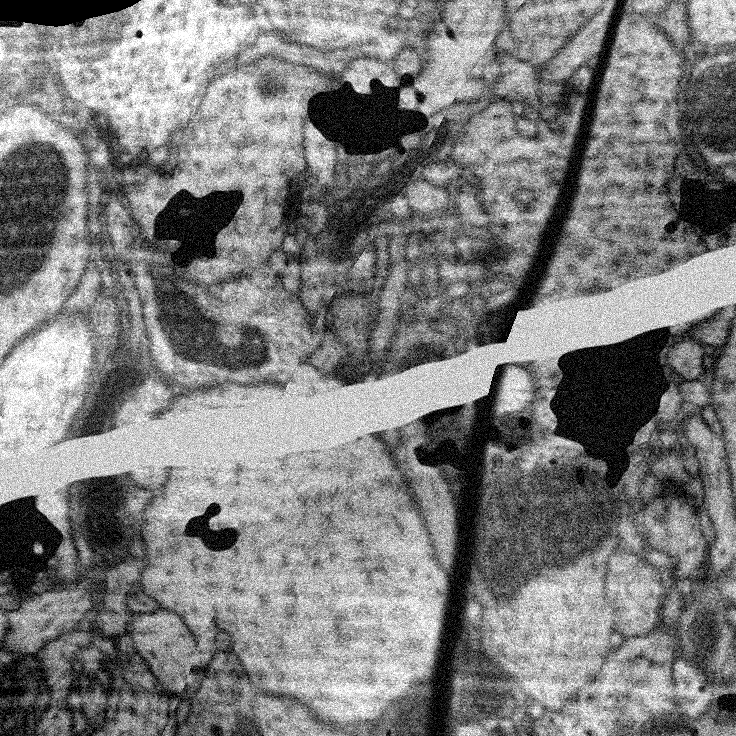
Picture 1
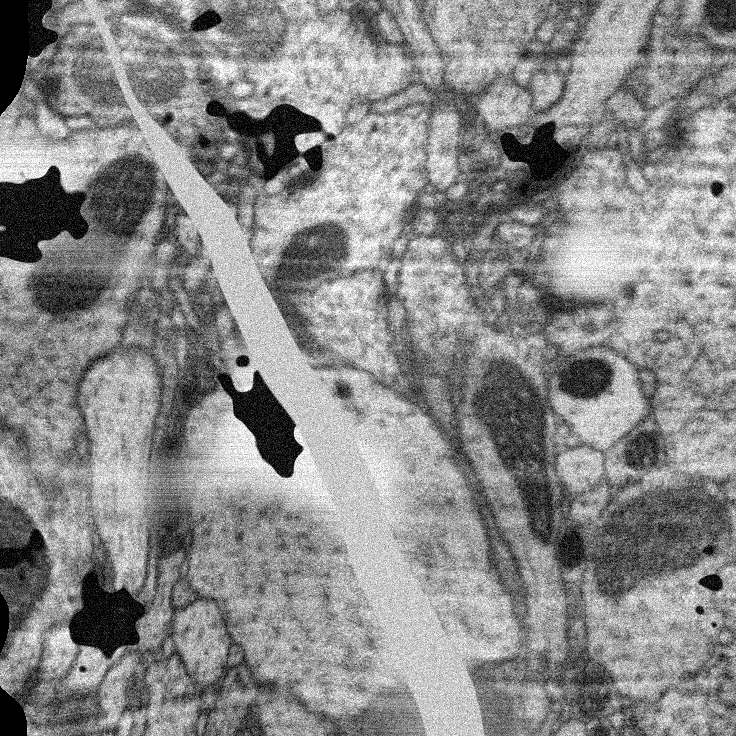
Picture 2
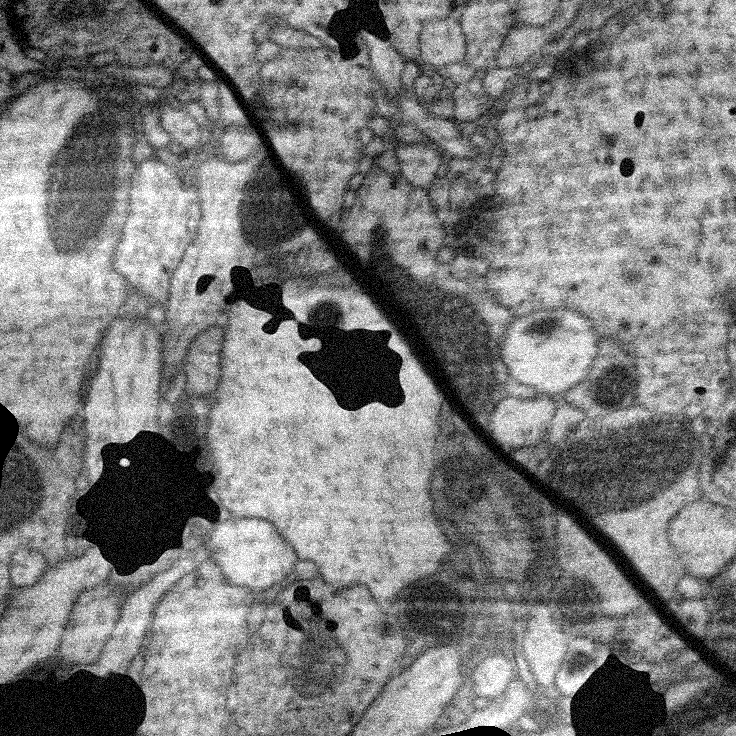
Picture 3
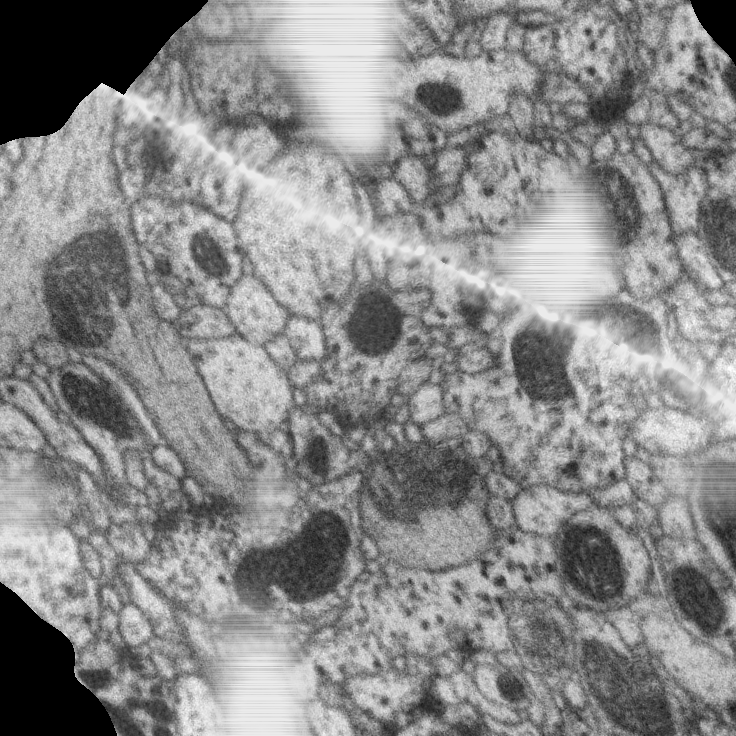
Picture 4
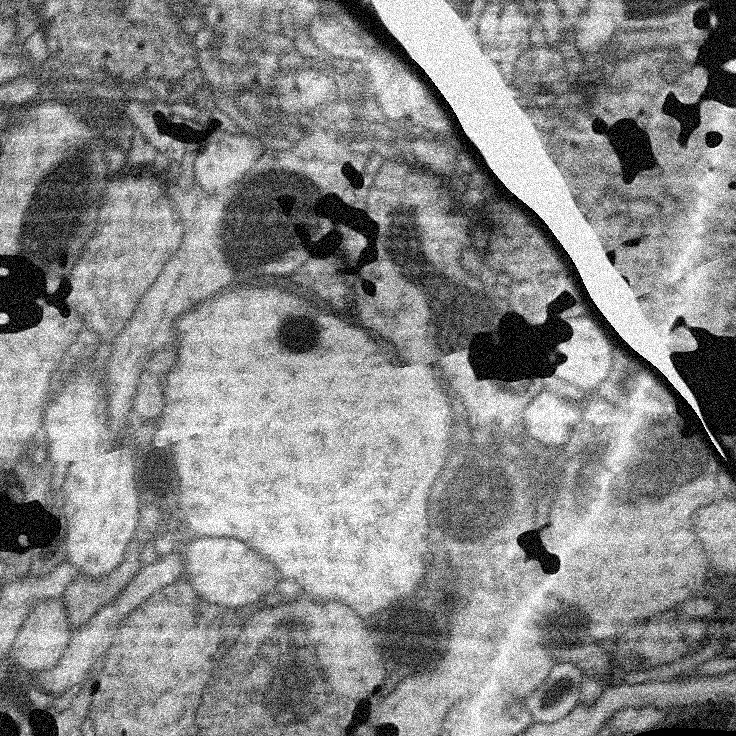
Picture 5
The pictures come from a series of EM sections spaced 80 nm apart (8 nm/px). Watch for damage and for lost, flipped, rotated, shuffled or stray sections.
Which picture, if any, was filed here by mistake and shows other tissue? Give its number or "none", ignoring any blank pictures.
4

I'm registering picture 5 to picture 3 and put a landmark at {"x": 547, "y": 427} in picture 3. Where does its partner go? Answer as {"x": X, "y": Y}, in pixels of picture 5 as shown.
{"x": 580, "y": 428}

